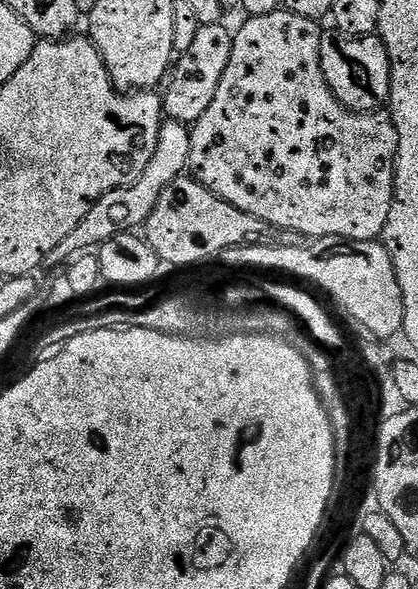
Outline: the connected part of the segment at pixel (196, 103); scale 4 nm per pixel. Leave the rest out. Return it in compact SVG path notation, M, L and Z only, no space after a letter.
M217 23L199 27L192 46L180 52L165 80L162 110L167 120L192 125L200 121L200 117L204 117L208 105L216 101L216 89L220 89L220 81L224 78L224 69L228 69L228 61L232 61L233 44L231 28L226 28L226 25Z

